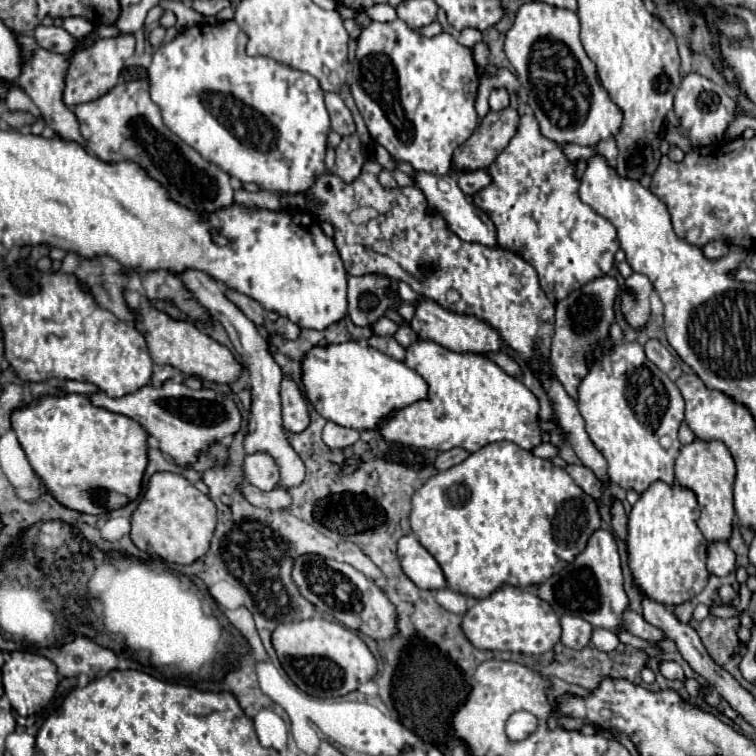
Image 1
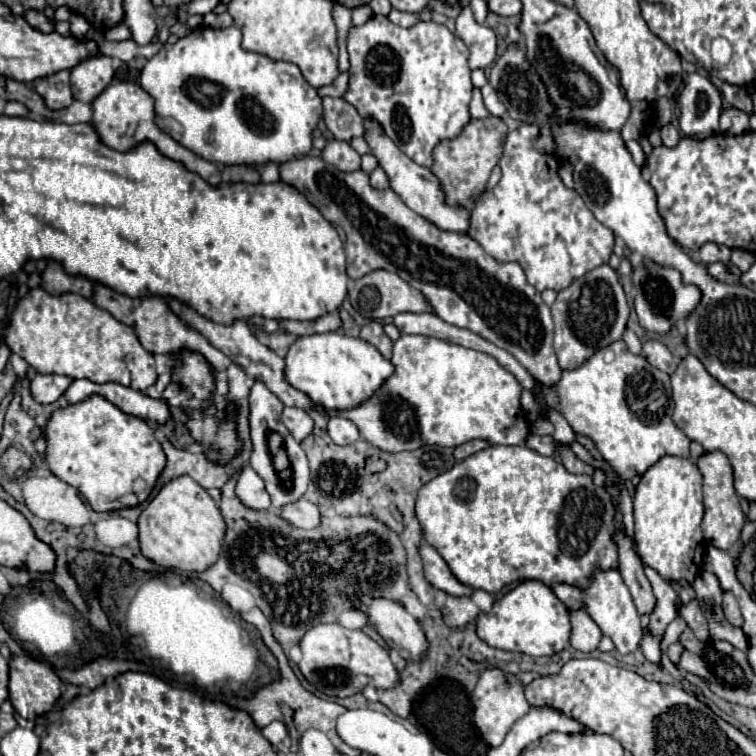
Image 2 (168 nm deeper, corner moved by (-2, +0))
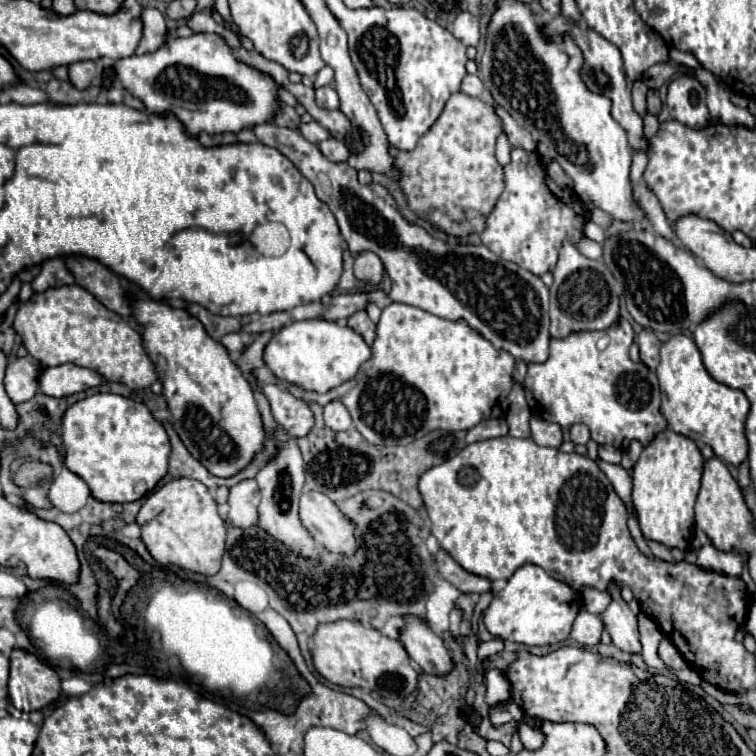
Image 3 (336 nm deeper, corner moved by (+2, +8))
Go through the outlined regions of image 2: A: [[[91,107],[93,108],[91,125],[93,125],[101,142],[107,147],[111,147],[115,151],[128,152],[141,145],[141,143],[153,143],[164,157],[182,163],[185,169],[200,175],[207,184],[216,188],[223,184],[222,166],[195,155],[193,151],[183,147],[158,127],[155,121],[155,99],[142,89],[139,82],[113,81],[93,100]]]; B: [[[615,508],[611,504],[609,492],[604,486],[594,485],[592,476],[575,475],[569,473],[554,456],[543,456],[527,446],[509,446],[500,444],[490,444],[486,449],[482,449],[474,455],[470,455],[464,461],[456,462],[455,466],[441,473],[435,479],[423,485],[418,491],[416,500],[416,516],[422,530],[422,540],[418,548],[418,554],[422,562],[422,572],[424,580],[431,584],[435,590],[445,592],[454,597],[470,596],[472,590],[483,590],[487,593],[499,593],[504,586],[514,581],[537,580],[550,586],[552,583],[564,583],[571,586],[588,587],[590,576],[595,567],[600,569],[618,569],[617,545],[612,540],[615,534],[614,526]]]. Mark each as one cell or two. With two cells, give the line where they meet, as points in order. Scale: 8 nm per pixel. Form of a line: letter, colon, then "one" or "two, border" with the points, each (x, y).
A: one
B: two, border (423, 541), (426, 541), (438, 553), (445, 561), (450, 572), (460, 582), (472, 589)

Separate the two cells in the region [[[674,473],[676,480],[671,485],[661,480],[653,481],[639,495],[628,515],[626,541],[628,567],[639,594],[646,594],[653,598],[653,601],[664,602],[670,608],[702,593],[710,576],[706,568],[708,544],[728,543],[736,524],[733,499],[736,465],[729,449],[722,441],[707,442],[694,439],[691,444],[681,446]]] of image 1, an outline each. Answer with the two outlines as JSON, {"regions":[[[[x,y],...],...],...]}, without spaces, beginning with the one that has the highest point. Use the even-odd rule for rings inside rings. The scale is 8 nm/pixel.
{"regions":[[[[694,439],[691,444],[680,447],[674,473],[680,485],[692,489],[697,497],[701,510],[698,527],[707,544],[728,543],[736,524],[733,499],[736,465],[727,446],[722,441]]],[[[661,480],[653,481],[639,495],[628,515],[626,541],[629,557],[628,567],[639,594],[646,594],[649,598],[653,598],[653,601],[664,602],[665,605],[672,608],[702,593],[701,591],[708,584],[710,574],[706,568],[708,544],[698,527],[700,514],[700,505],[694,491],[680,485],[678,480],[671,485]]]]}

